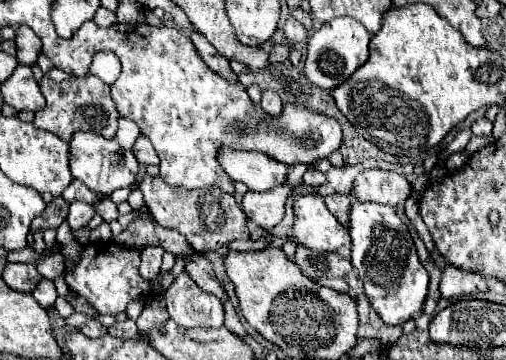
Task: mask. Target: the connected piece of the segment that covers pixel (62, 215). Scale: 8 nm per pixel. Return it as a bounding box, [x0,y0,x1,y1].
[31,198,69,232]

